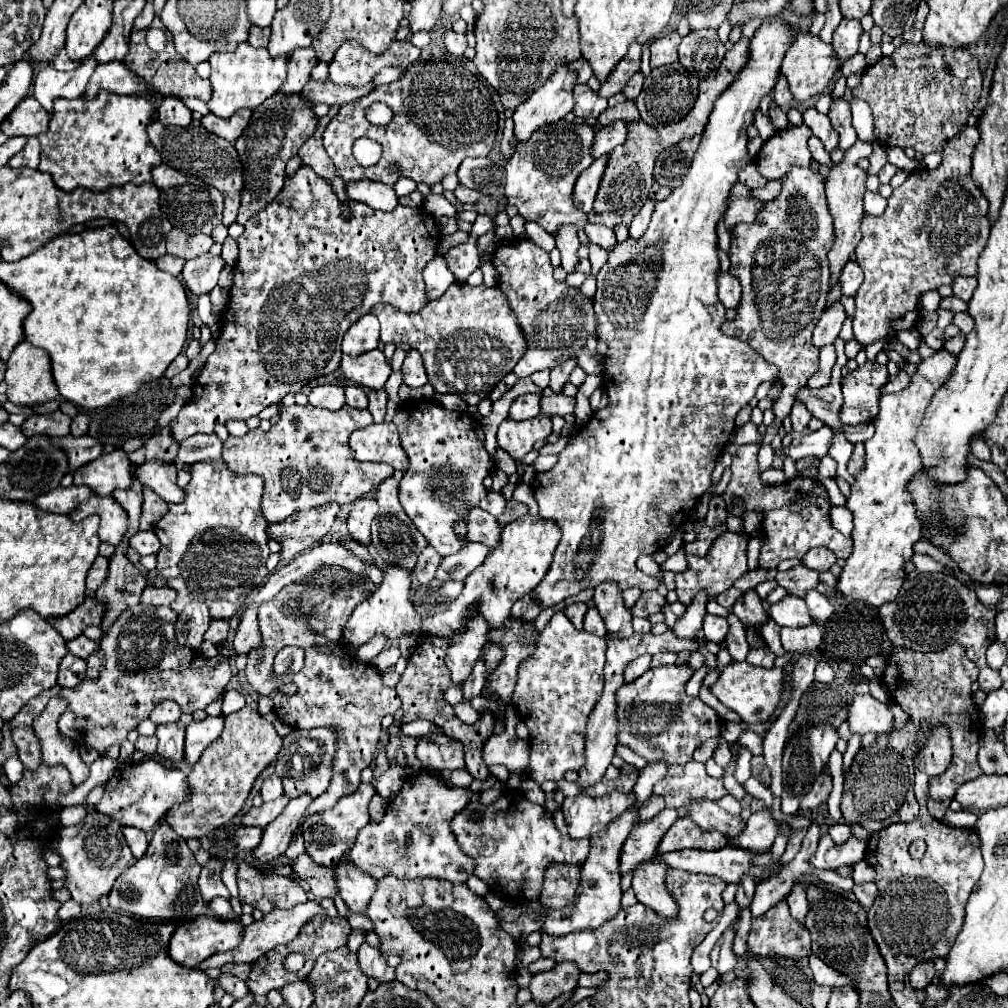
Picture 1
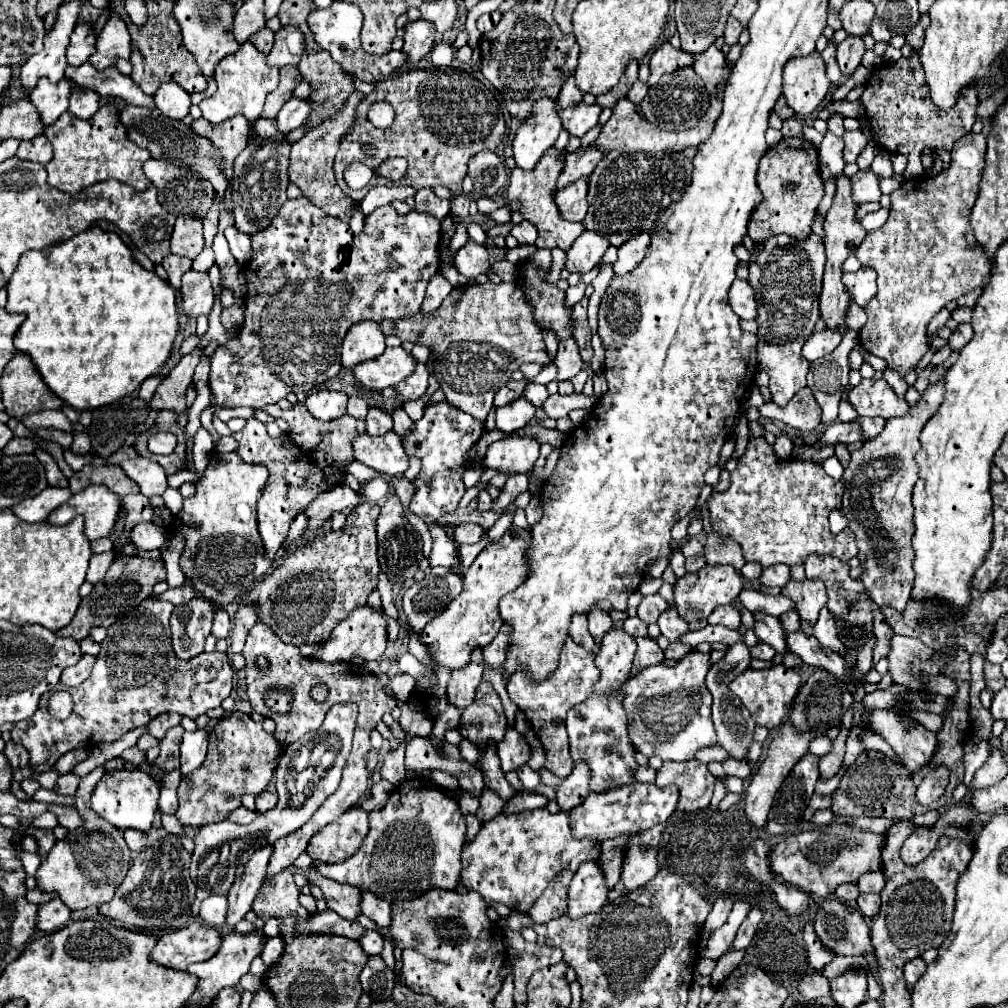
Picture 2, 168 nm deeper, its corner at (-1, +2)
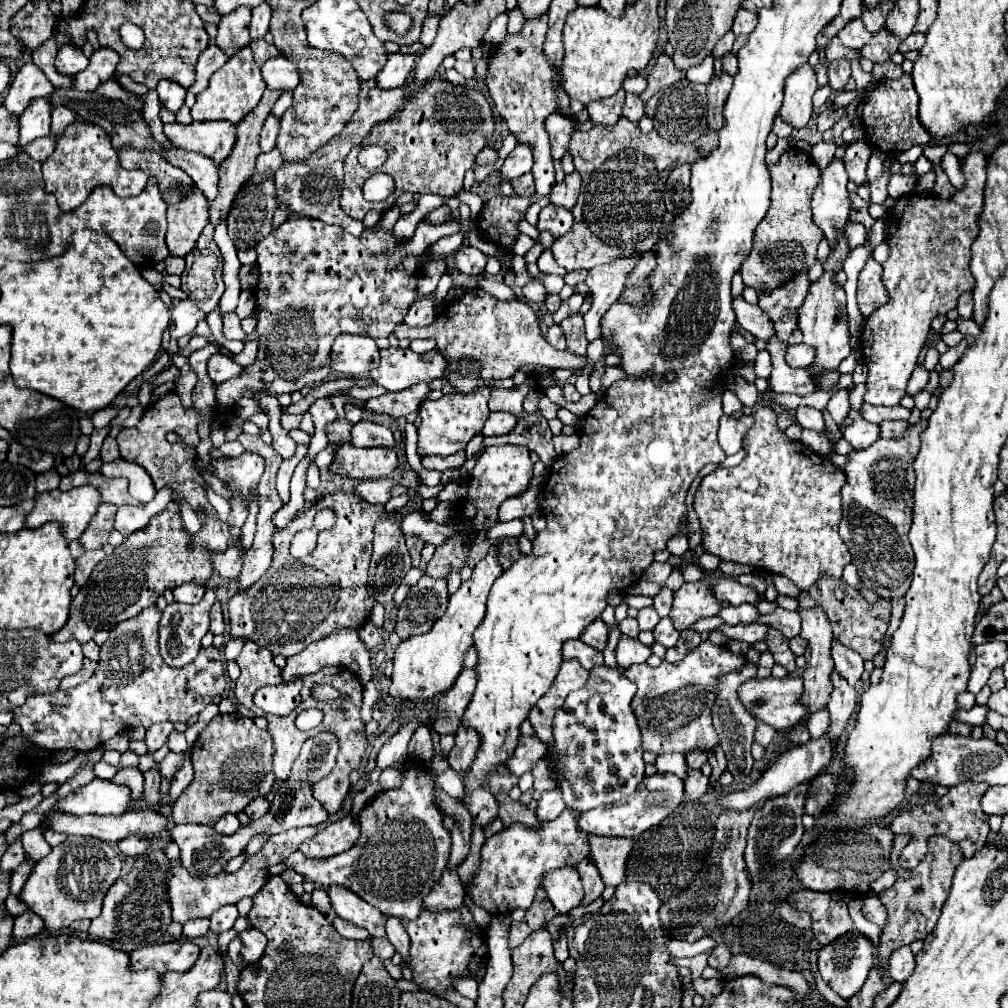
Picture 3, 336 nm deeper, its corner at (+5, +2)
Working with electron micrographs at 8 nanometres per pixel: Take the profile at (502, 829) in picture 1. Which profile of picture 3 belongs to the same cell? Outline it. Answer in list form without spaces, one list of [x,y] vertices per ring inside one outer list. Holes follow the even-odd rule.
[[[566,809],[552,821],[540,821],[538,827],[510,825],[486,839],[480,851],[480,869],[472,875],[472,881],[466,887],[474,905],[492,915],[508,915],[520,907],[528,909],[536,889],[542,885],[544,873],[564,865],[578,865],[590,855],[588,835],[578,829],[576,819],[578,813],[574,813],[574,809]]]

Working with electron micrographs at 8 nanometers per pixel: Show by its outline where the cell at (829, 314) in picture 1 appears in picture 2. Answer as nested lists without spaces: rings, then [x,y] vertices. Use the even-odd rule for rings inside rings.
[[[828,331],[814,333],[806,339],[806,343],[802,347],[802,357],[810,363],[816,359],[822,359],[822,357],[830,355],[840,345],[840,341],[842,341],[840,333],[828,333]]]

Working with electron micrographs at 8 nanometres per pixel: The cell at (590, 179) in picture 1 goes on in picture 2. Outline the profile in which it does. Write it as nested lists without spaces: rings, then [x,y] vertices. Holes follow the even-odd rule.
[[[588,177],[574,181],[572,185],[568,185],[568,189],[556,191],[556,197],[554,197],[556,207],[566,221],[584,221],[588,211],[586,191],[588,191]]]

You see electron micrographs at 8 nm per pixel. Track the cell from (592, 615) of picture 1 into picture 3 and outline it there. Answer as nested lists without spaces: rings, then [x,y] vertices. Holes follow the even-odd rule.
[[[602,619],[592,621],[590,627],[584,629],[584,633],[582,633],[580,639],[582,639],[586,645],[602,651],[604,645],[606,645],[606,639],[608,639],[608,625],[606,625]]]

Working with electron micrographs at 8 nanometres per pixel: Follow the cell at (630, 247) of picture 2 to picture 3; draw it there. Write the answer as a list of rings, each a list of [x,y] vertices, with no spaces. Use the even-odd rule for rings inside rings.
[[[634,251],[626,259],[614,259],[608,265],[588,271],[586,285],[590,287],[590,293],[594,295],[592,307],[584,313],[584,327],[588,341],[600,337],[600,317],[622,295],[626,277],[630,275],[630,269],[634,269],[634,265],[640,261],[640,257],[642,253]]]

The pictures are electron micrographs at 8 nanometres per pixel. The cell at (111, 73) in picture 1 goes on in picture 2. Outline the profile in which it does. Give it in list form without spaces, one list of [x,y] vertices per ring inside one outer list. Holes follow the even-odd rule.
[[[82,91],[70,95],[68,113],[80,119],[88,119],[98,111],[98,107],[100,107],[100,97],[94,95],[94,91]]]

